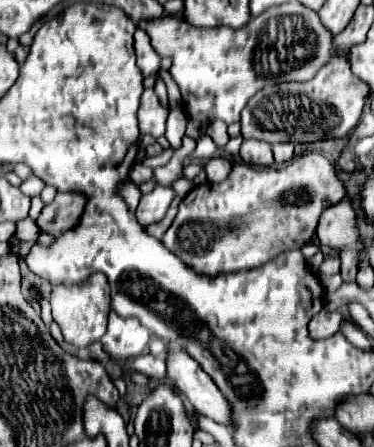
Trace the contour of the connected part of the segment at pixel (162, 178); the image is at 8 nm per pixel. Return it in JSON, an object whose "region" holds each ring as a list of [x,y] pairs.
{"region":[[[175,153],[167,165],[157,167],[157,169],[153,171],[155,181],[157,181],[159,185],[169,185],[171,181],[175,181],[175,179],[181,177],[181,167],[183,167],[183,159],[181,159],[181,155]]]}

